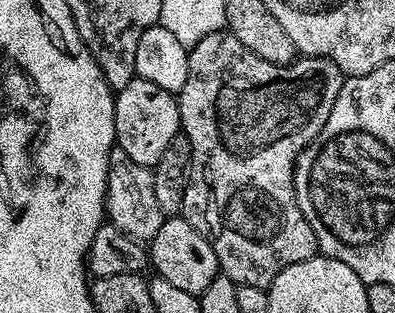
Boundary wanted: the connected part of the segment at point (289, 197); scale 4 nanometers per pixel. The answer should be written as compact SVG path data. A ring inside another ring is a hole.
M228 31L207 35L189 49L187 83L176 94L181 133L191 143L189 182L180 216L211 243L218 270L238 286L268 290L279 271L318 256L315 231L299 211L293 168L301 152L323 131L344 82L341 68L327 57L302 56L291 65L267 63Z

